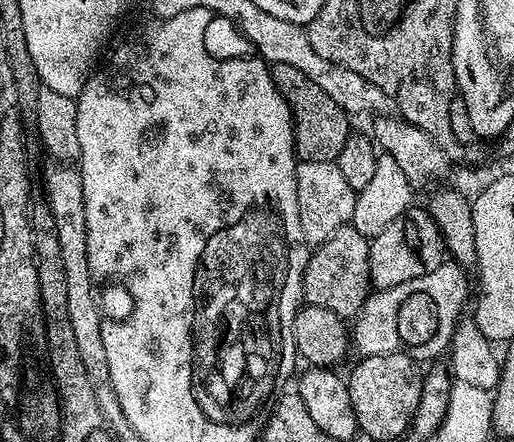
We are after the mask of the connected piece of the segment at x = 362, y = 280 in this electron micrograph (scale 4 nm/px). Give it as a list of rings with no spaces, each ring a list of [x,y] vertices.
[[[342,225],[308,256],[303,272],[303,296],[308,305],[325,307],[344,319],[358,316],[371,293],[370,240],[355,225]]]

